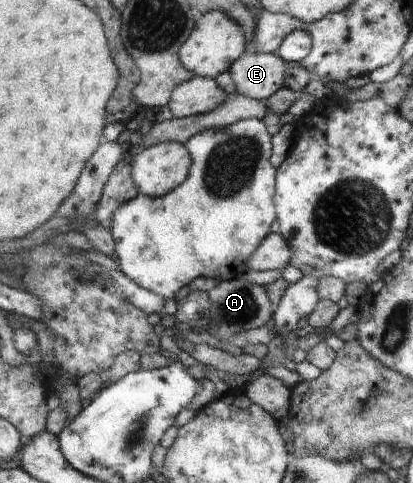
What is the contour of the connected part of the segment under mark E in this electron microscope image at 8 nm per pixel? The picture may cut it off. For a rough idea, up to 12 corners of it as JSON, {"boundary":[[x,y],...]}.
{"boundary":[[244,53],[230,66],[236,93],[266,100],[285,86],[277,53]]}

